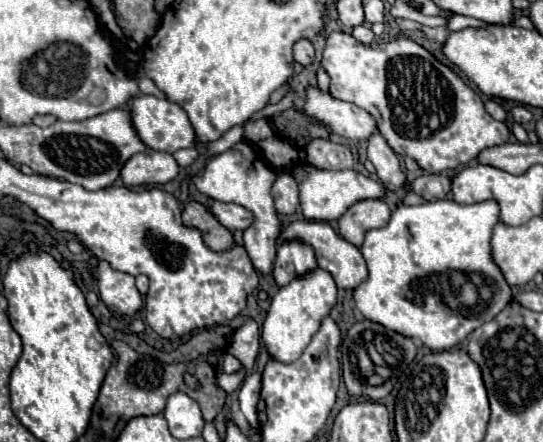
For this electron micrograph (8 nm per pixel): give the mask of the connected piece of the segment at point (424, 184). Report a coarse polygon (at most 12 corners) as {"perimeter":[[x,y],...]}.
{"perimeter":[[424,173],[414,179],[412,191],[426,201],[446,199],[450,177]]}

